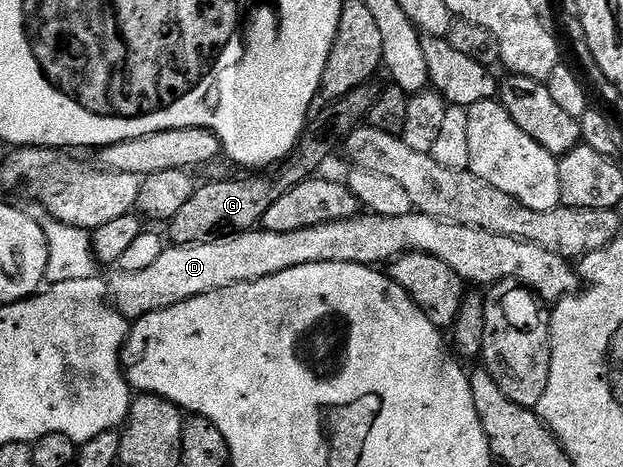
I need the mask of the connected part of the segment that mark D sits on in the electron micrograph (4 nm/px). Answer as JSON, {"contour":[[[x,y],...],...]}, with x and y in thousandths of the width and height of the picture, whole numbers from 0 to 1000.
{"contour":[[[575,456],[563,469],[499,482],[493,490],[477,490],[467,499],[404,490],[380,501],[356,501],[350,510],[316,522],[266,527],[265,537],[255,542],[255,552],[238,576],[223,576],[223,585],[189,578],[188,591],[173,600],[175,640],[193,675],[218,687],[236,670],[287,653],[315,632],[350,623],[369,615],[372,606],[416,602],[422,593],[474,576],[474,567],[575,563],[597,572],[623,565],[663,537],[677,537],[682,546],[711,559],[711,567],[717,567],[717,576],[730,576],[734,591],[745,597],[748,608],[790,610],[806,602],[828,602],[849,617],[864,642],[881,653],[891,653],[907,634],[921,630],[929,615],[929,589],[921,574],[920,580],[913,574],[918,572],[915,557],[857,520],[796,503],[775,490],[698,473],[698,465],[674,456],[647,465]]]}

